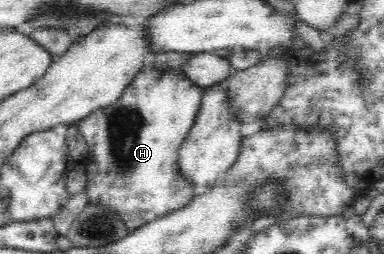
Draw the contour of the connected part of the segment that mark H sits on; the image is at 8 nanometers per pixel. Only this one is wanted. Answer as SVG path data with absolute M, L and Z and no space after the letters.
M144 63L144 67L134 75L134 79L130 81L129 85L126 85L122 95L116 99L116 101L110 102L110 105L102 107L102 109L94 109L92 113L88 113L86 117L80 119L76 125L76 130L82 134L84 142L86 142L87 155L84 157L87 184L86 192L89 202L106 203L110 205L116 212L122 215L122 219L125 221L126 227L136 229L157 220L160 217L164 217L176 209L180 209L194 197L194 189L190 188L190 184L186 183L184 176L178 171L178 151L181 148L182 142L186 139L189 131L193 128L200 111L202 100L204 95L204 88L200 85L196 85L190 78L179 69L158 69L153 65Z

